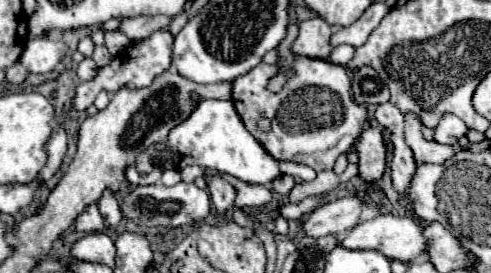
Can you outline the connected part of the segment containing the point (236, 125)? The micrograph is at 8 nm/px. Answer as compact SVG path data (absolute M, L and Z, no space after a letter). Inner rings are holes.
M192 92L190 102L190 116L170 130L168 140L154 142L136 156L134 168L138 172L154 172L162 166L162 160L166 160L166 166L172 166L176 170L182 170L188 164L196 164L200 168L212 168L222 174L230 174L250 184L270 184L274 178L282 174L278 162L270 158L270 154L244 128L232 100L208 100ZM170 160L178 160L178 166L168 164Z

